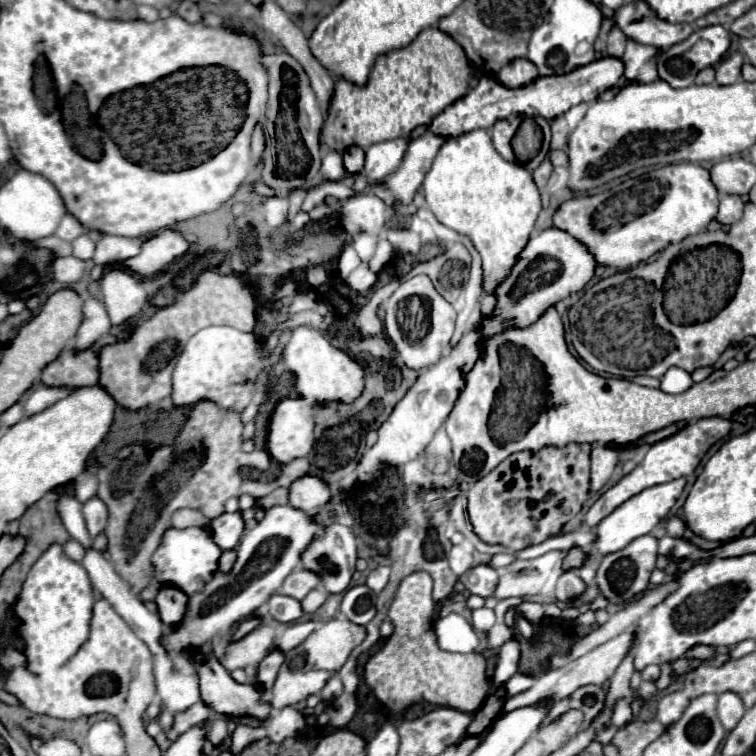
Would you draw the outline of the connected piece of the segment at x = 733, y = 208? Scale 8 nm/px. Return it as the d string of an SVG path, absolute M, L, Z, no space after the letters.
M722 196L716 220L724 226L730 226L742 218L742 210L744 210L744 202L740 200L740 196Z

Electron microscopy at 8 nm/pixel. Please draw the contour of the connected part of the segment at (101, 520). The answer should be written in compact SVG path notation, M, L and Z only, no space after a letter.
M98 496L90 498L84 504L84 518L86 518L88 532L94 538L98 532L104 530L106 522L108 522L108 508L106 508L106 504L102 504L102 500L98 500Z

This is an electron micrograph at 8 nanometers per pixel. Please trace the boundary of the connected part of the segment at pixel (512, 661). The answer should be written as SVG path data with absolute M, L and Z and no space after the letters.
M512 636L508 642L502 644L498 652L498 664L492 676L494 688L502 686L506 680L510 680L510 676L518 672L518 662L520 662L520 642L516 640L516 636Z

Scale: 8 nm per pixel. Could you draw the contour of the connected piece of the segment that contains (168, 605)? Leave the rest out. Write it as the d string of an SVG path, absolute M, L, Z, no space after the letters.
M160 588L156 596L156 606L162 616L162 622L168 626L178 624L184 618L188 596L178 592L178 588Z

